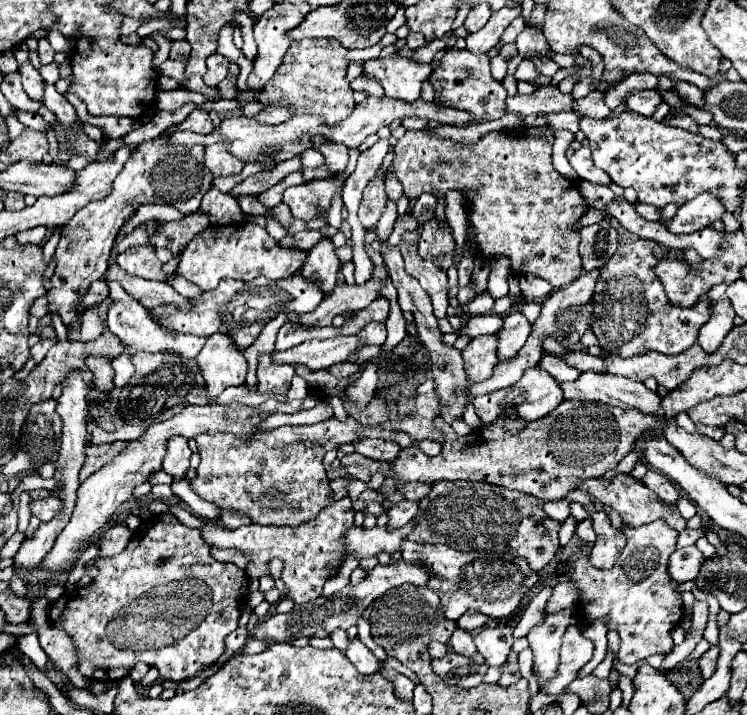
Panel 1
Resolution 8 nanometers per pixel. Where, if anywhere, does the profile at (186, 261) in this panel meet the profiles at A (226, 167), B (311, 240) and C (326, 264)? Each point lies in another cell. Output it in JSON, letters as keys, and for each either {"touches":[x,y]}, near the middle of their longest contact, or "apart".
{"A":"apart","B":{"touches":[293,247]},"C":{"touches":[304,263]}}

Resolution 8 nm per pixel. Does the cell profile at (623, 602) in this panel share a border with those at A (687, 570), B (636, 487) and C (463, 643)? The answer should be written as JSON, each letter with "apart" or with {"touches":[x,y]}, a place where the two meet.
{"A":{"touches":[667,568]},"B":{"touches":[654,521]},"C":"apart"}

